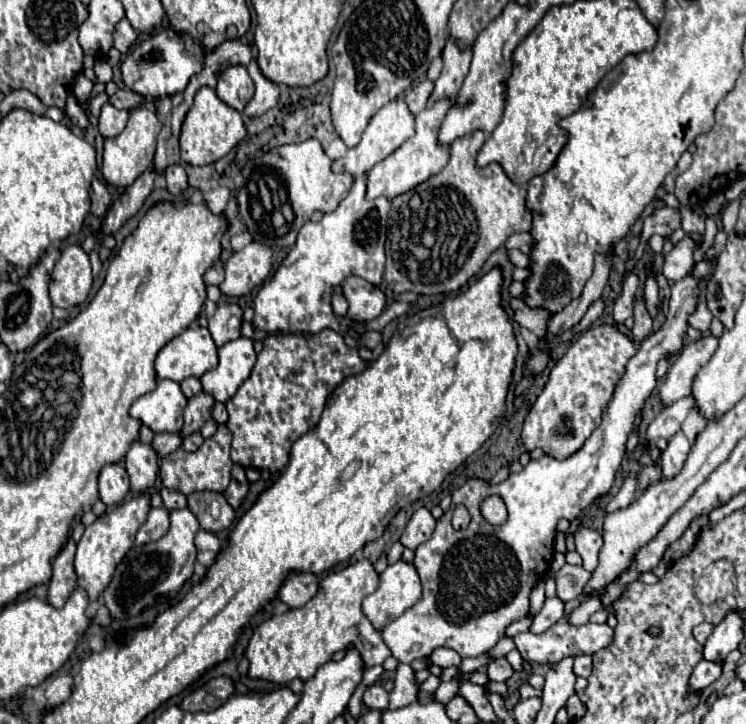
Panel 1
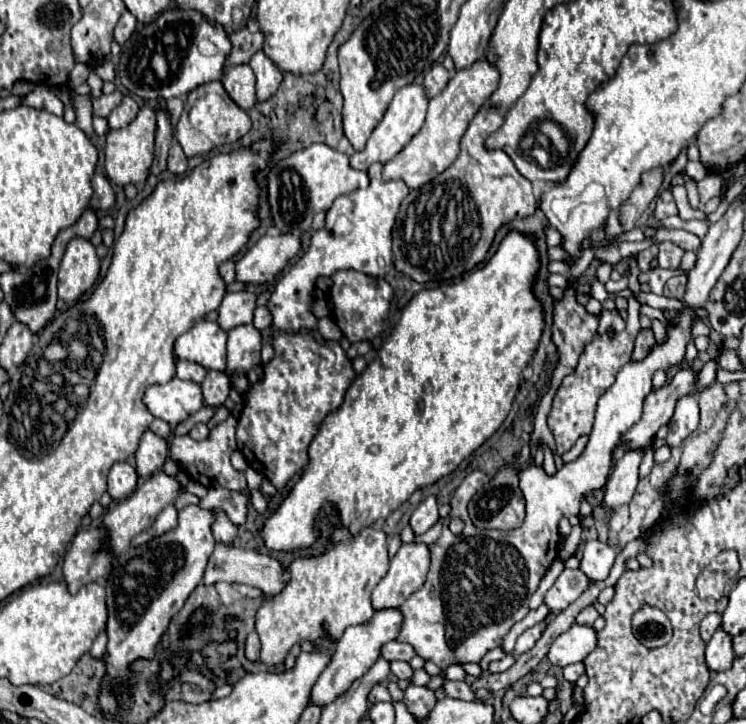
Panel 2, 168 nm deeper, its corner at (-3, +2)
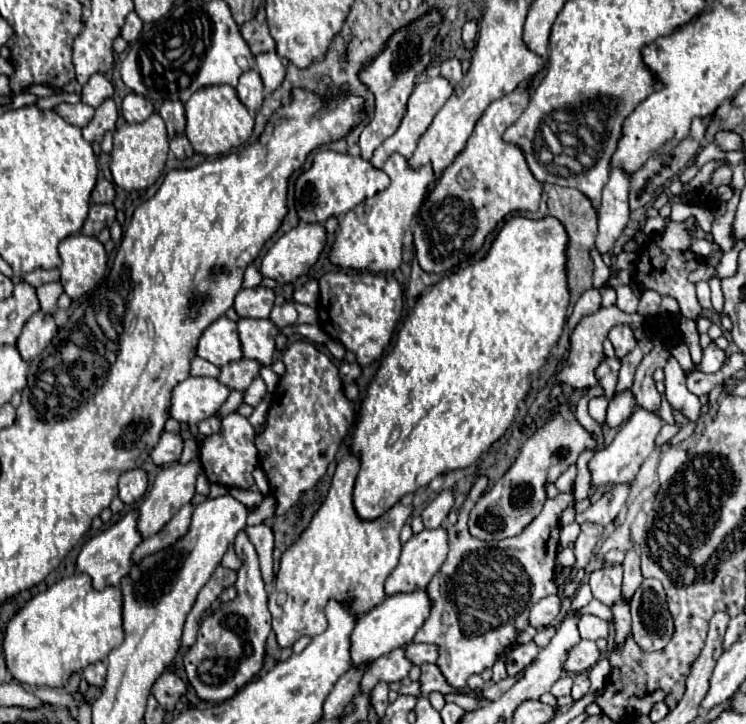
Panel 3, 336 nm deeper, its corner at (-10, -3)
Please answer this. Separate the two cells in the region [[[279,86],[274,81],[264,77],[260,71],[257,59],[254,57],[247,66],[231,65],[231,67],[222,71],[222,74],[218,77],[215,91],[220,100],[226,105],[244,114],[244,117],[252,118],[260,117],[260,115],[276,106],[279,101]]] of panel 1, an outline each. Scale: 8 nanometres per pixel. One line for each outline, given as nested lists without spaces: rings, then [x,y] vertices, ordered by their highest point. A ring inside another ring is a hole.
[[[255,57],[250,60],[247,70],[254,83],[255,93],[252,100],[247,103],[243,114],[246,118],[260,117],[278,103],[280,85],[264,77]]]
[[[231,65],[218,77],[215,91],[229,107],[243,114],[247,103],[252,100],[255,86],[248,74],[247,66]]]

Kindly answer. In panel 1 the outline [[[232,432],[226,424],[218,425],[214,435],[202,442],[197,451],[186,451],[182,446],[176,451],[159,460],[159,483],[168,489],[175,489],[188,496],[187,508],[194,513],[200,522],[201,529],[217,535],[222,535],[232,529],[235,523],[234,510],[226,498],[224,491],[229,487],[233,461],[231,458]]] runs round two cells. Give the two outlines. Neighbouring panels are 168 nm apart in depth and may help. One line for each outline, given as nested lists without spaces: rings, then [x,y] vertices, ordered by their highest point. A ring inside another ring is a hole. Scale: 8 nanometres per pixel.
[[[226,424],[218,425],[214,435],[202,442],[197,451],[186,451],[182,446],[159,460],[159,483],[183,495],[200,491],[223,493],[229,487],[233,461],[231,458],[232,432]]]
[[[200,491],[191,493],[187,500],[187,508],[198,518],[204,531],[222,535],[220,531],[226,529],[226,533],[232,529],[236,510],[227,503],[223,493]]]

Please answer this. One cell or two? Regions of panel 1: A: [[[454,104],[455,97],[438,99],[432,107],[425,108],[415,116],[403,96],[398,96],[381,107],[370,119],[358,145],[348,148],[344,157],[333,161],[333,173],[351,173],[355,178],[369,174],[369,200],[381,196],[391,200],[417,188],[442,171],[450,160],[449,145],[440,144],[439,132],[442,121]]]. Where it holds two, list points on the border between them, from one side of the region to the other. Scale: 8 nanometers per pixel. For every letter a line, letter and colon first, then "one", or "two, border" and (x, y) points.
A: two, border (415, 116), (414, 134), (380, 160), (369, 173)

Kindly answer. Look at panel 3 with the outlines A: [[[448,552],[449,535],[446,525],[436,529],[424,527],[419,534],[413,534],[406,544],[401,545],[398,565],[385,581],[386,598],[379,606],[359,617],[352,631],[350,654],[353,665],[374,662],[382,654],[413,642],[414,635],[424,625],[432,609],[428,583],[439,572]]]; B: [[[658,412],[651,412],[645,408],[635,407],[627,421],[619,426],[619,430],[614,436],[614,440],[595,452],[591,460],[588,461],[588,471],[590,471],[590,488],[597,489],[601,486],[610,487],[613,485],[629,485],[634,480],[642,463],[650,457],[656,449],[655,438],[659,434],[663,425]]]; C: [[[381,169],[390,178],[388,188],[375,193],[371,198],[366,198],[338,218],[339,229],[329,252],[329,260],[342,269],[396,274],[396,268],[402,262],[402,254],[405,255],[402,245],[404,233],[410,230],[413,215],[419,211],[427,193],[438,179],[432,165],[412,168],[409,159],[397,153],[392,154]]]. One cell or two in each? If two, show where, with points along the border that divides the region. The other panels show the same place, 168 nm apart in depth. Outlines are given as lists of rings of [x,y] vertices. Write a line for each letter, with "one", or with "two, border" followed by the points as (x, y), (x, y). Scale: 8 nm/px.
A: two, border (426, 589), (419, 588), (387, 595)
B: one
C: one

